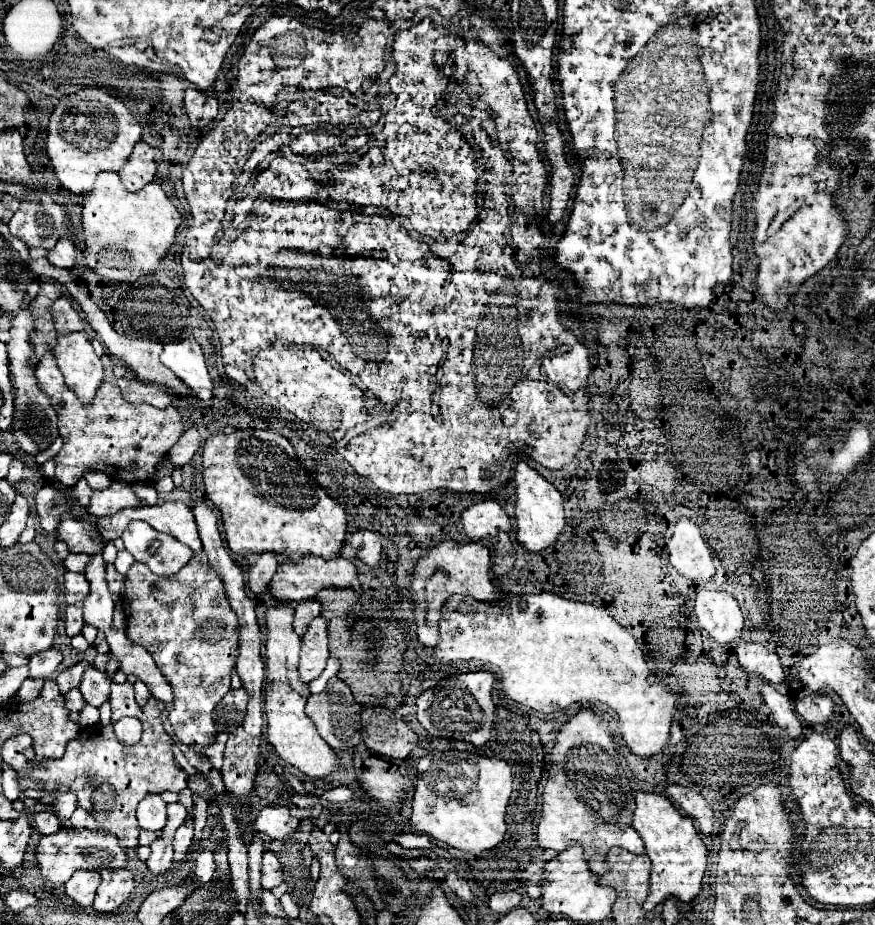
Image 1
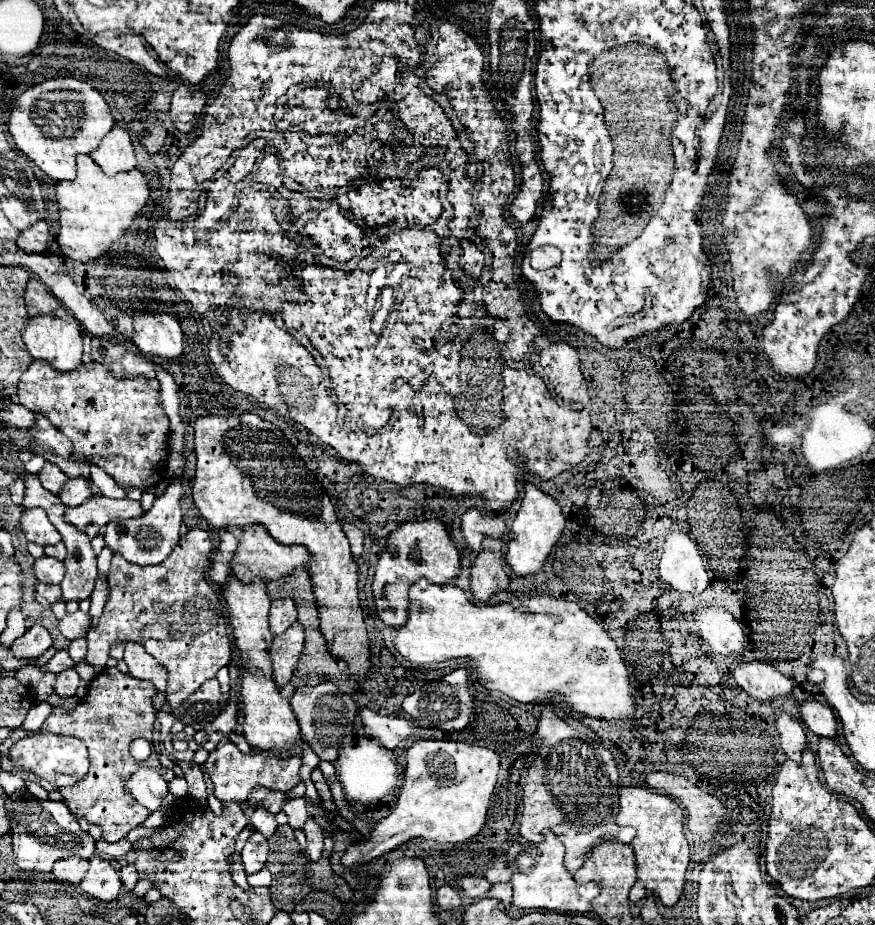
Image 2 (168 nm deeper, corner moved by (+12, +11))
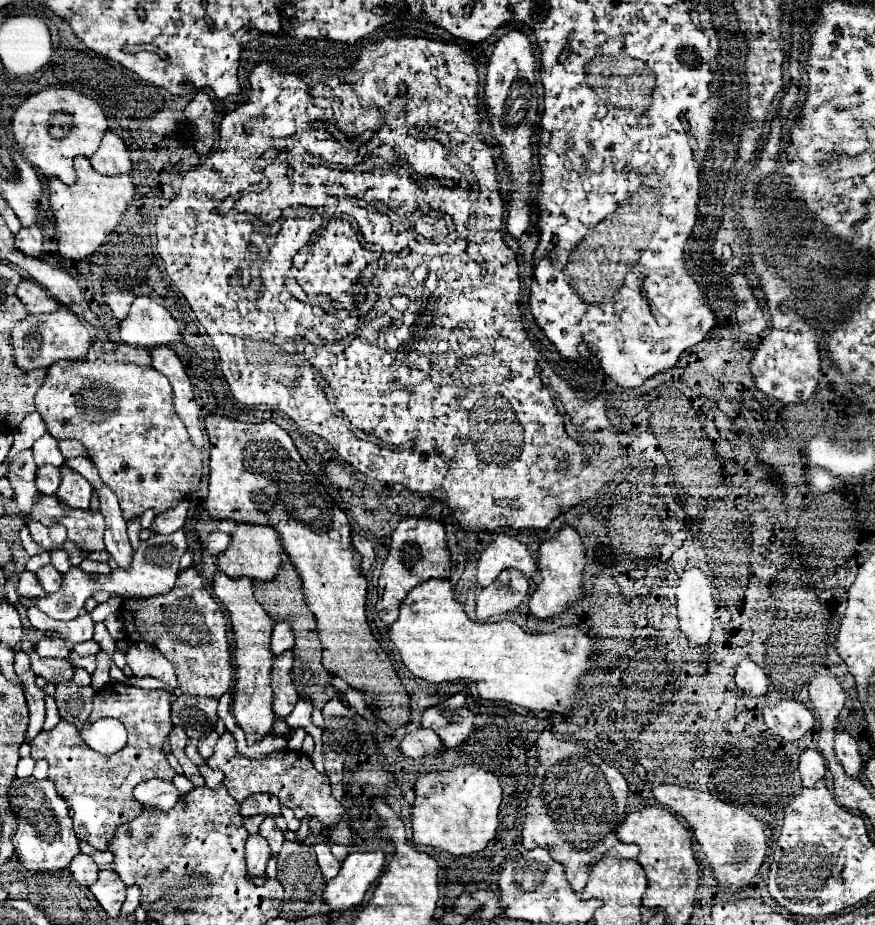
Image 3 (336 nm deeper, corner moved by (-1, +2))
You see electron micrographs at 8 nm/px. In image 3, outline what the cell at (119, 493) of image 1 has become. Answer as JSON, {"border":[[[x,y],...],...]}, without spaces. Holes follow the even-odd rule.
{"border":[[[61,467],[63,471],[63,481],[57,489],[57,499],[71,507],[71,509],[87,509],[89,507],[89,499],[91,499],[91,485],[87,479],[83,479],[81,475],[73,473],[67,467]]]}

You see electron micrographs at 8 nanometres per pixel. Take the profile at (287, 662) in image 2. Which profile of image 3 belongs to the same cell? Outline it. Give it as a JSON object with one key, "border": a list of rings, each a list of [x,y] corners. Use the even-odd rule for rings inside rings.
{"border":[[[285,651],[283,655],[275,657],[273,669],[271,669],[271,685],[273,685],[273,709],[275,717],[285,719],[291,715],[295,703],[299,701],[299,695],[293,687],[291,681],[291,663],[293,663],[293,653]]]}

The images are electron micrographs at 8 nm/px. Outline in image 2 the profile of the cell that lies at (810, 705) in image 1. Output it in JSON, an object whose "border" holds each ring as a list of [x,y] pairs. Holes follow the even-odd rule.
{"border":[[[804,700],[798,704],[798,714],[802,722],[818,736],[836,736],[836,718],[828,704],[818,700]]]}

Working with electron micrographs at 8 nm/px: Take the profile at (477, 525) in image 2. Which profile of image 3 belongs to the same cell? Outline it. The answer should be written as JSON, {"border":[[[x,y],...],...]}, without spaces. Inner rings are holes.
{"border":[[[499,533],[493,543],[483,551],[477,563],[477,583],[481,587],[487,587],[505,569],[517,569],[527,579],[533,579],[537,573],[537,561],[533,559],[527,545],[519,543],[507,533]]]}

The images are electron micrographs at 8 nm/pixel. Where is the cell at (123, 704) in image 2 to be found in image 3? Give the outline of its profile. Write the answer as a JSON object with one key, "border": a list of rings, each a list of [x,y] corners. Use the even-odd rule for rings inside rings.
{"border":[[[109,681],[95,693],[93,713],[89,721],[99,717],[117,717],[129,737],[127,745],[113,753],[101,755],[89,749],[73,723],[61,719],[55,729],[41,731],[31,741],[31,757],[49,761],[49,779],[57,787],[57,795],[69,803],[69,817],[73,819],[75,835],[95,849],[105,851],[113,839],[117,825],[133,821],[141,813],[141,805],[133,797],[133,787],[143,779],[173,779],[175,771],[169,767],[163,753],[163,741],[173,729],[169,715],[171,695],[163,689],[141,689],[117,681]],[[171,775],[171,777],[167,777]]]}

